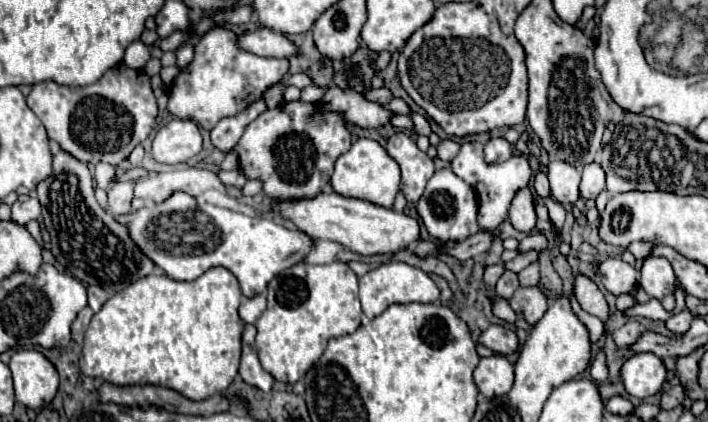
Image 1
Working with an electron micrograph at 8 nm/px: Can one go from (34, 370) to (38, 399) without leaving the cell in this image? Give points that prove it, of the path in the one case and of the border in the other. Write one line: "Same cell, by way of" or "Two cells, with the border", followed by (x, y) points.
Same cell, by way of (36, 399)

